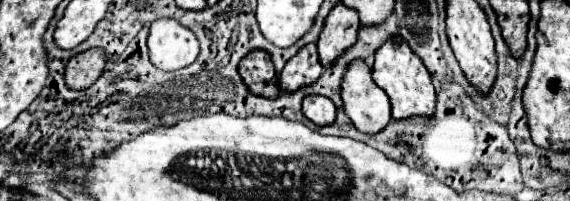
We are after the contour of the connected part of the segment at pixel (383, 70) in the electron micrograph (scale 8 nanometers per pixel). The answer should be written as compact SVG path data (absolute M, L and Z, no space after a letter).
M391 39L377 49L375 65L373 65L373 81L377 87L381 87L387 93L391 101L391 117L395 121L417 117L417 115L433 117L435 89L431 83L431 75L427 73L421 59L409 49L409 45L403 39Z

